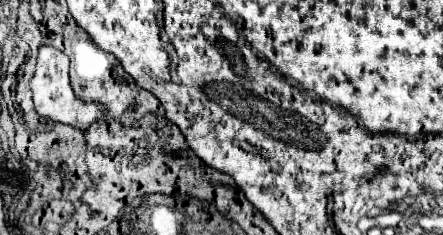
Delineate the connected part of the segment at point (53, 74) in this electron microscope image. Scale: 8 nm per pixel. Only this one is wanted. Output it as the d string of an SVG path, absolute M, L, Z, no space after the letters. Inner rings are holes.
M52 46L40 48L36 72L30 80L30 90L32 90L32 100L34 100L36 112L40 116L62 122L62 124L70 124L70 126L76 126L76 128L84 128L90 122L90 106L84 104L84 102L78 102L78 98L74 96L74 92L70 88L68 56L64 56L64 52L56 50Z

